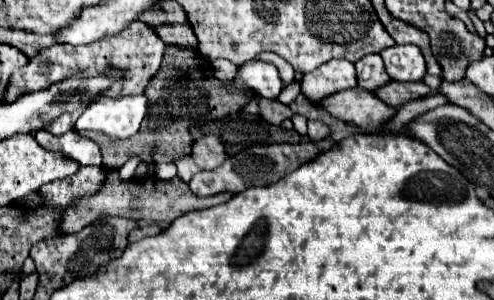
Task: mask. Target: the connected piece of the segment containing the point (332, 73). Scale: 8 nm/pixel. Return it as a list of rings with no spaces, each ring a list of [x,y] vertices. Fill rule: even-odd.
[[[329,60],[327,64],[315,68],[315,72],[307,72],[301,80],[301,92],[313,102],[355,86],[355,66],[347,60]]]

